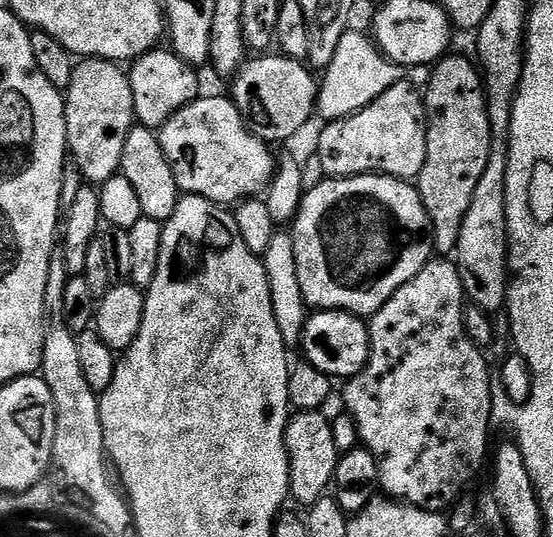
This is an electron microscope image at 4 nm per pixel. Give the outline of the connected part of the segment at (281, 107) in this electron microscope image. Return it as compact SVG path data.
M282 54L271 55L248 59L239 68L233 76L233 99L247 129L268 145L276 146L282 140L293 139L310 122L311 116L313 120L319 103L319 86L316 73L304 61Z

